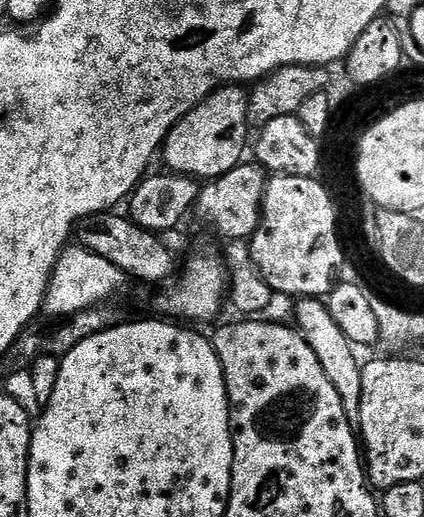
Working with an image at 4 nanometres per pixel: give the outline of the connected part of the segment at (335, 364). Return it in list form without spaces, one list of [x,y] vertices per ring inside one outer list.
[[[300,299],[296,307],[297,330],[303,336],[307,344],[313,349],[315,356],[318,357],[319,364],[326,371],[334,389],[342,398],[342,405],[346,411],[347,420],[353,430],[359,430],[361,423],[361,360],[358,361],[353,344],[342,333],[334,317],[330,315],[327,304],[320,299]]]

